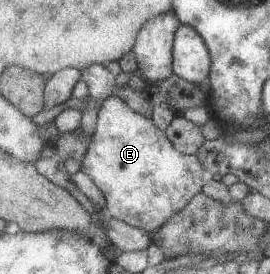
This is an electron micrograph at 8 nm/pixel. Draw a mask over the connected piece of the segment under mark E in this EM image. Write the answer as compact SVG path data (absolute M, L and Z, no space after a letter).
M117 95L99 102L95 130L80 160L80 171L87 174L104 196L105 214L146 233L161 227L172 214L180 211L201 190L204 183L202 176L205 174L195 153L186 155L173 148L164 130L159 130L150 118L134 112Z

